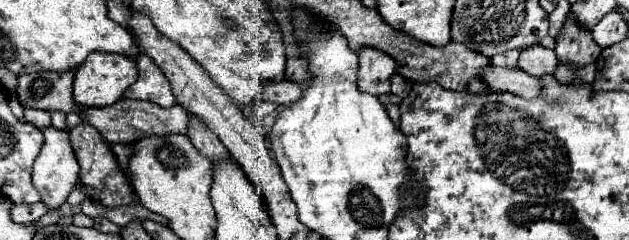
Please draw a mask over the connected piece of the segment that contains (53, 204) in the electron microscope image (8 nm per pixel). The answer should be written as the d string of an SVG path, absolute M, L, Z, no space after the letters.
M49 127L49 129L43 129L43 135L45 135L45 145L43 145L39 157L35 159L33 173L31 173L33 185L41 195L41 203L45 203L49 209L59 209L67 201L67 195L75 187L75 183L79 181L79 165L77 165L73 149L69 145L67 131L57 131L57 129Z

